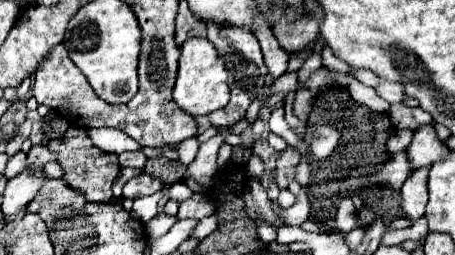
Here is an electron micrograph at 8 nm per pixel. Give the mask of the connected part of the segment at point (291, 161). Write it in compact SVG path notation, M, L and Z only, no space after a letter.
M286 146L286 150L280 152L276 160L276 170L274 170L274 178L280 190L284 190L288 182L294 178L298 162L300 162L300 152L294 146Z

